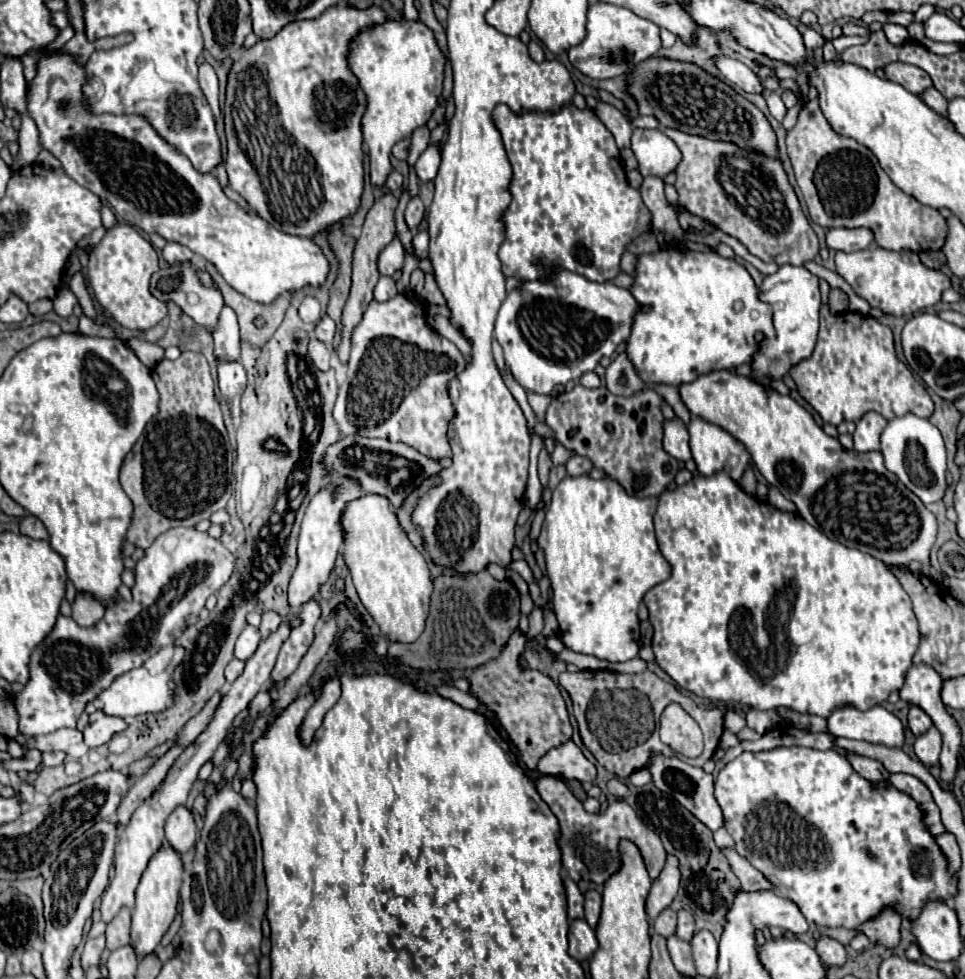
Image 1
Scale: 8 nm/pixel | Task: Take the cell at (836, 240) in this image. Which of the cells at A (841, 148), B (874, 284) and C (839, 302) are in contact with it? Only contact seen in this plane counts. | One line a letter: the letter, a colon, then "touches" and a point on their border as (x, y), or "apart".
A: touches (857, 227)
B: touches (854, 251)
C: apart

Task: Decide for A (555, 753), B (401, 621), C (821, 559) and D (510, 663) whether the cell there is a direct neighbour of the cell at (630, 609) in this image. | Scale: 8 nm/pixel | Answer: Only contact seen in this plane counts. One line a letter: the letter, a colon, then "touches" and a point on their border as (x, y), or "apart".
A: apart
B: apart
C: touches (659, 551)
D: apart

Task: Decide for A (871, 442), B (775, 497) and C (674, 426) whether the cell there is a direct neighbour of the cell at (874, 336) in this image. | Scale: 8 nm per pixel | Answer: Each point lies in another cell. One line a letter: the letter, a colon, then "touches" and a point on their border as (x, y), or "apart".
A: touches (874, 411)
B: apart
C: apart

